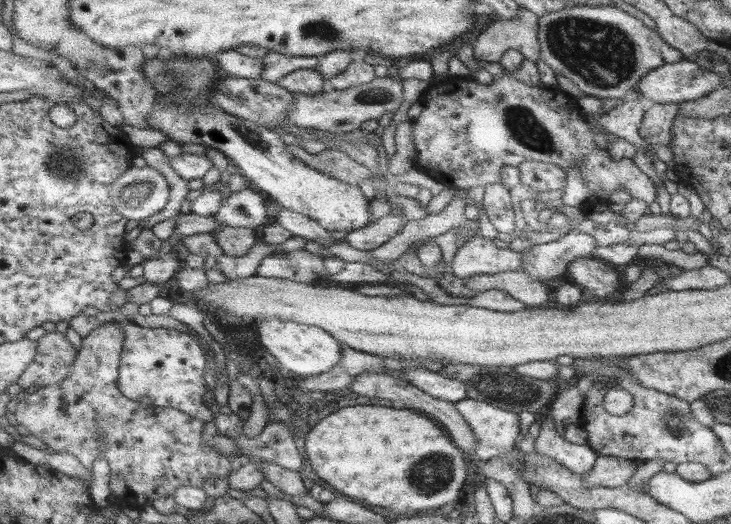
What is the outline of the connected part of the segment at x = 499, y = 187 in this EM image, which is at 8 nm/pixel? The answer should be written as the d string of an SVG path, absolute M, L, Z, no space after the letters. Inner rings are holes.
M489 184L484 203L496 230L512 234L516 223L514 223L514 209L509 189L502 184Z

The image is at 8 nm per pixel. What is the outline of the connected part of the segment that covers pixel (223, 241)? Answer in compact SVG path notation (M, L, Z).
M223 225L217 232L218 242L228 255L244 256L250 254L253 246L258 242L258 230L247 226L228 226Z

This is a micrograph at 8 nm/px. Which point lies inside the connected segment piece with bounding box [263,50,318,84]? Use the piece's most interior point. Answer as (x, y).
(278, 65)

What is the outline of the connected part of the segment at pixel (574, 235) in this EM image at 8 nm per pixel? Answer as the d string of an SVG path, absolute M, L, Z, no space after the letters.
M572 229L569 233L555 241L546 241L544 244L537 244L534 247L530 247L528 251L520 252L523 254L523 266L521 266L520 271L526 271L536 280L546 282L563 274L569 268L571 260L580 258L581 256L590 257L596 247L596 239L586 234L586 230L577 231L576 229Z

